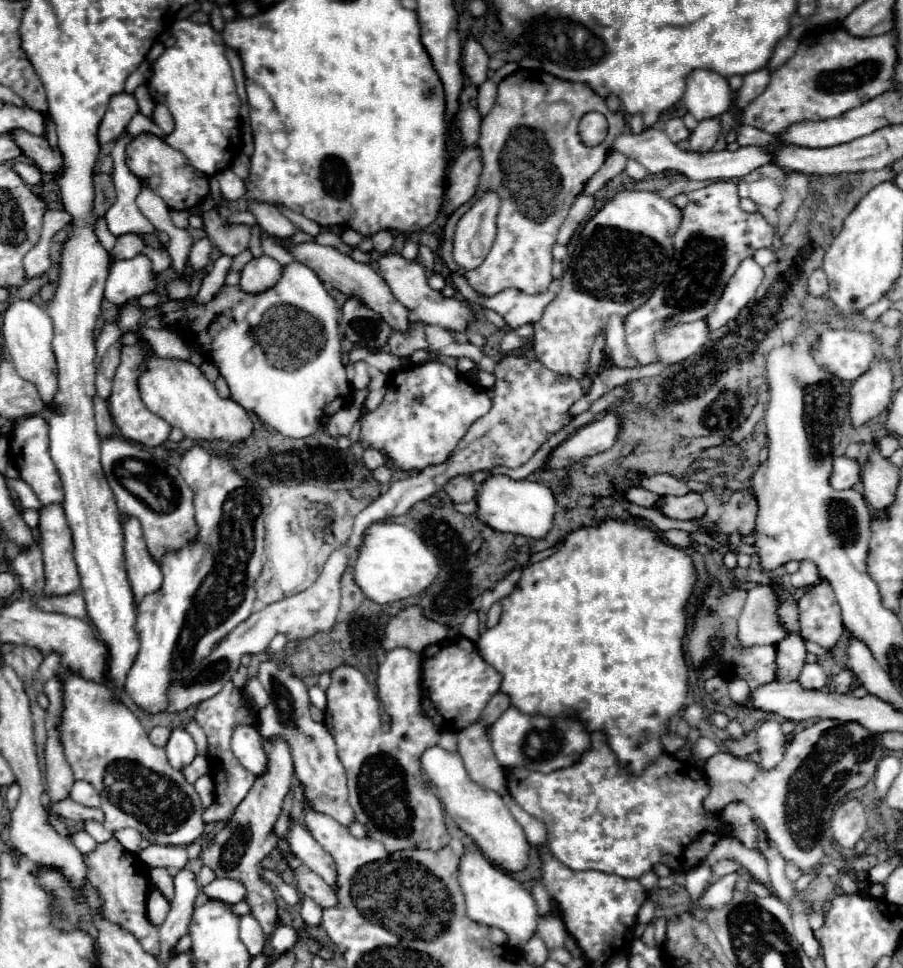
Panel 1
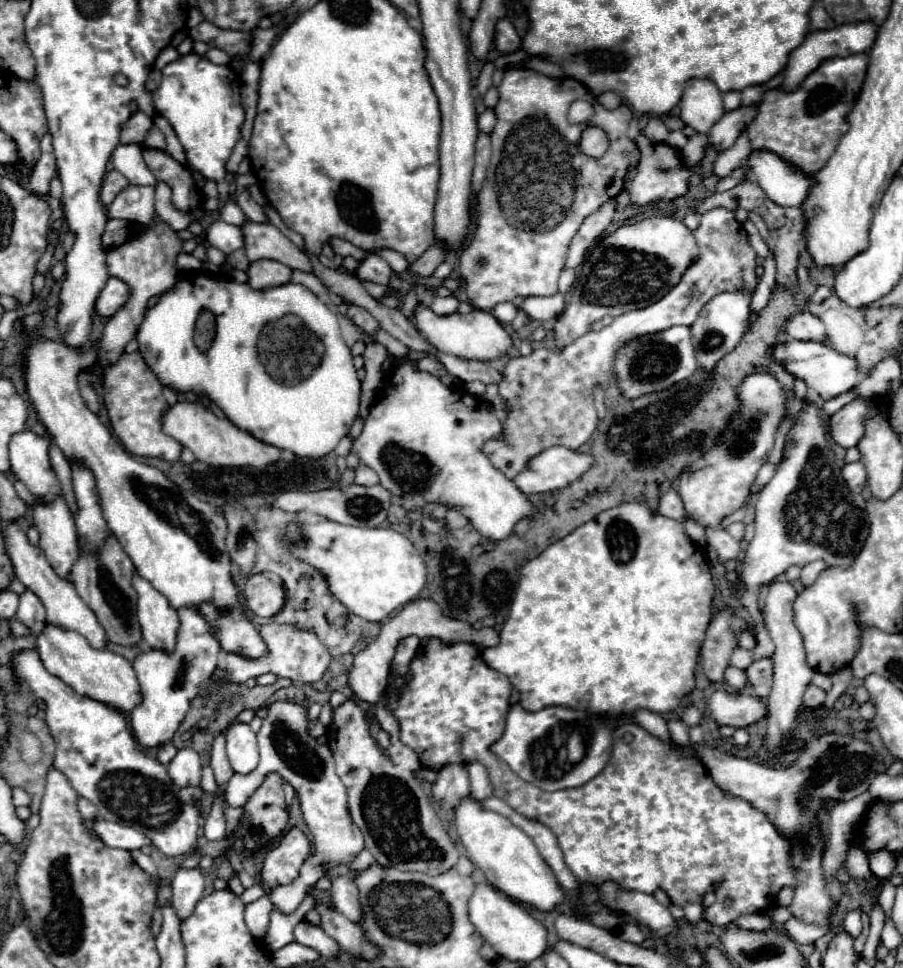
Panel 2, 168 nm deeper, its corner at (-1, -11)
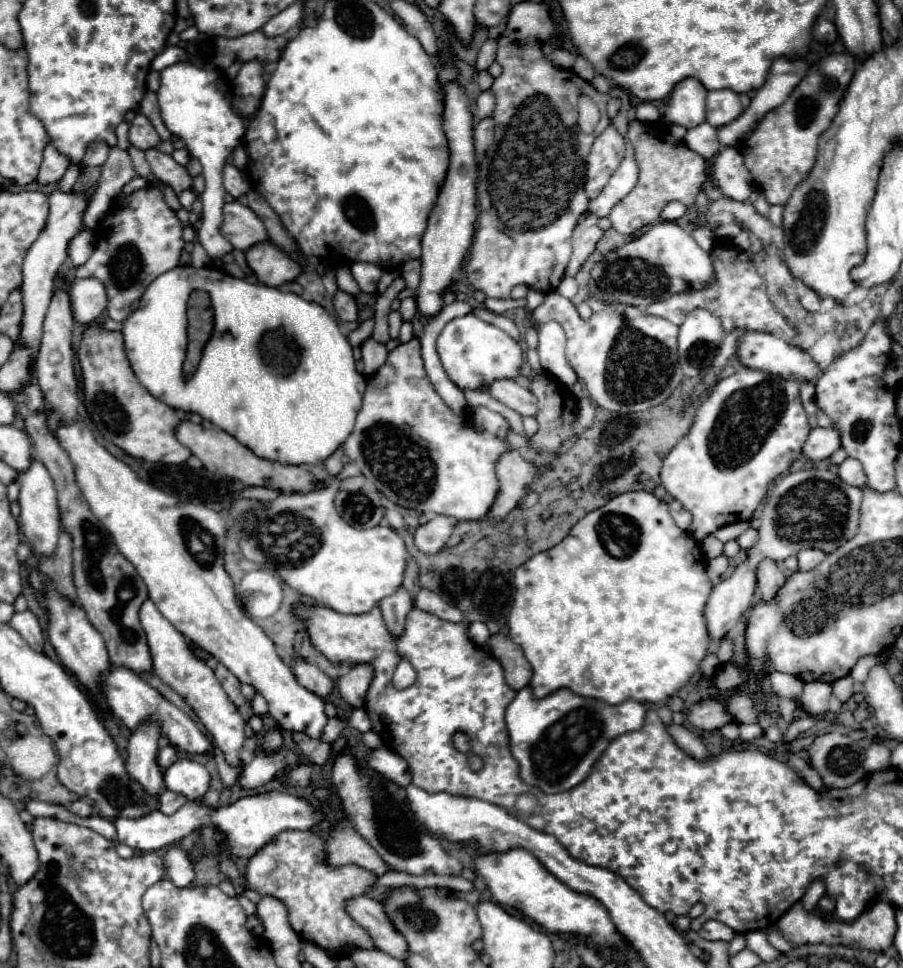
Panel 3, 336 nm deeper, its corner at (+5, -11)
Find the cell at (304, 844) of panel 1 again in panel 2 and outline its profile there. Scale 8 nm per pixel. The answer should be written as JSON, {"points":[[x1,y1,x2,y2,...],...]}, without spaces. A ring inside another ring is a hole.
{"points":[[344,875,332,877,332,887,330,887,330,897,332,897,332,905,336,909,340,909,350,921,360,921,360,903,356,897,356,885,352,885,352,881]]}

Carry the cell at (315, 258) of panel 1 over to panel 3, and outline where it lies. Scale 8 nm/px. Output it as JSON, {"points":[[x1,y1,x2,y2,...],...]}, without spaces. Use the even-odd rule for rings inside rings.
{"points":[[232,201,224,205,222,213,224,213,224,221,220,225,220,233,226,239,230,239,234,249,246,251,250,249,250,245,268,239,266,229,262,229,262,221,258,221,256,213,246,205]]}

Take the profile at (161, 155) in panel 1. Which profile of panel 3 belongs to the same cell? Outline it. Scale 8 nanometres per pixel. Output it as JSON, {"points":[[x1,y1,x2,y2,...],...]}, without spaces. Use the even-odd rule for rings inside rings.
{"points":[[148,149,148,151,146,151,146,161,148,161,152,173,154,173,162,183,168,183,178,195,180,195,184,189,192,187,192,177,190,177,188,169,182,167,182,165,178,165,178,163,172,159,172,155,166,155,166,153,158,151,158,149]]}

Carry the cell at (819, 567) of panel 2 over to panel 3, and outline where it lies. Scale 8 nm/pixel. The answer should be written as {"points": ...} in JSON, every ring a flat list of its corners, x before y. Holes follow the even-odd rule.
{"points":[[802,549,802,551,798,553,800,569,810,571,810,569,818,567,818,565,824,561,824,557,826,557,826,553,824,553,824,551,820,551,820,549]]}

